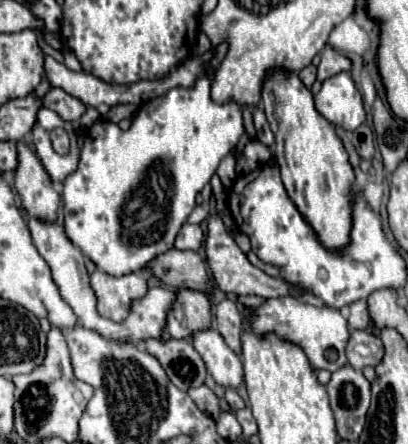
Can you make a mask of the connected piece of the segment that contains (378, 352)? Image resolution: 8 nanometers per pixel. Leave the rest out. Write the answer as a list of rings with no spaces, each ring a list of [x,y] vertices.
[[[353,330],[347,344],[347,360],[355,370],[363,370],[365,366],[377,366],[385,356],[385,348],[381,338],[375,332]]]

